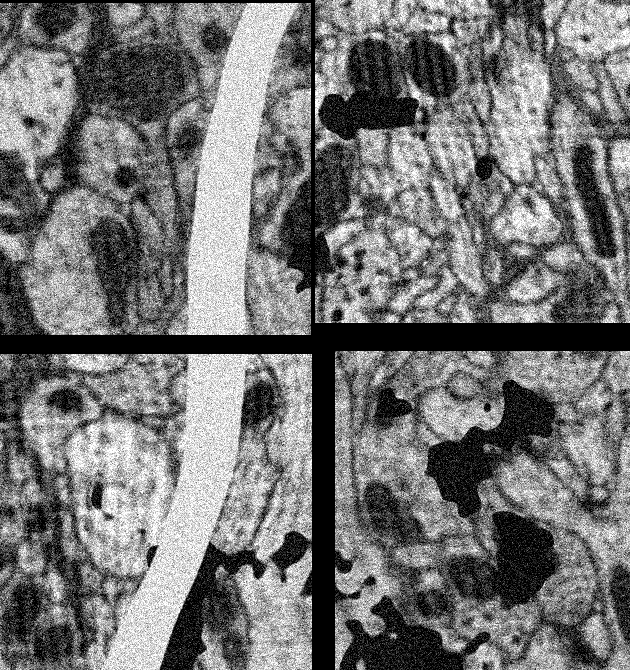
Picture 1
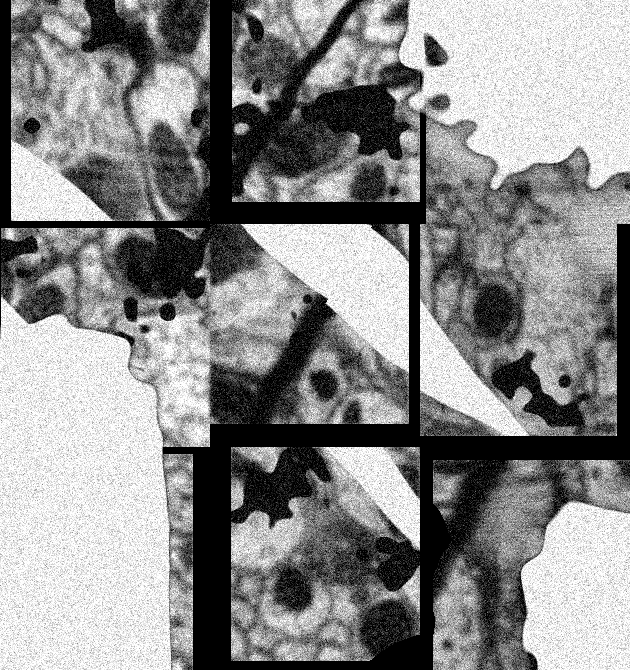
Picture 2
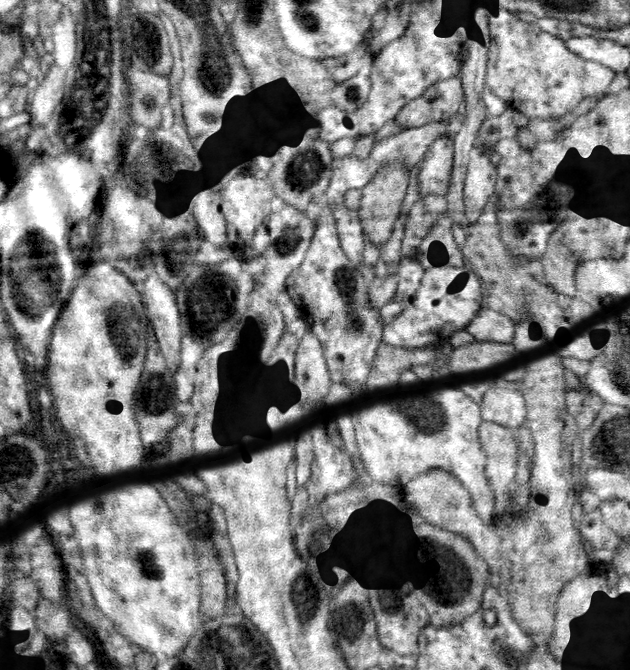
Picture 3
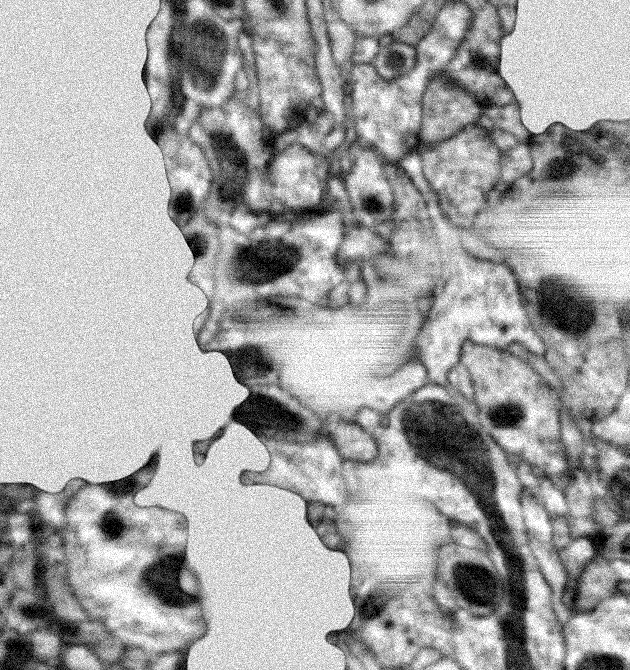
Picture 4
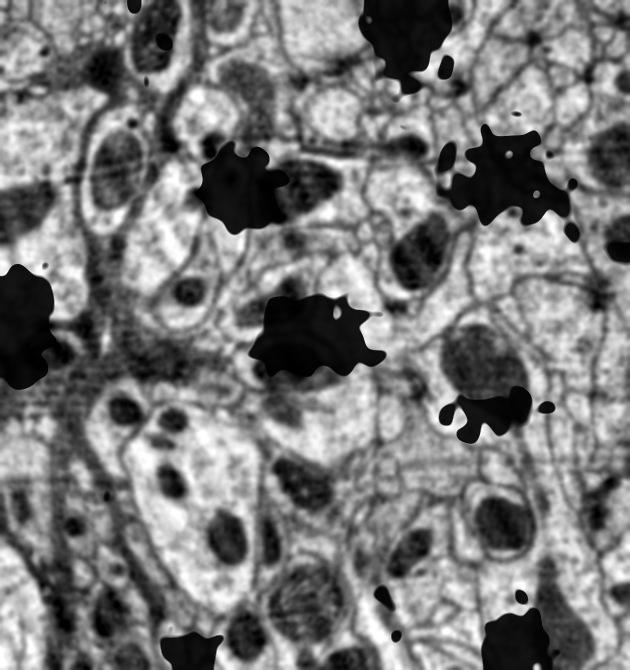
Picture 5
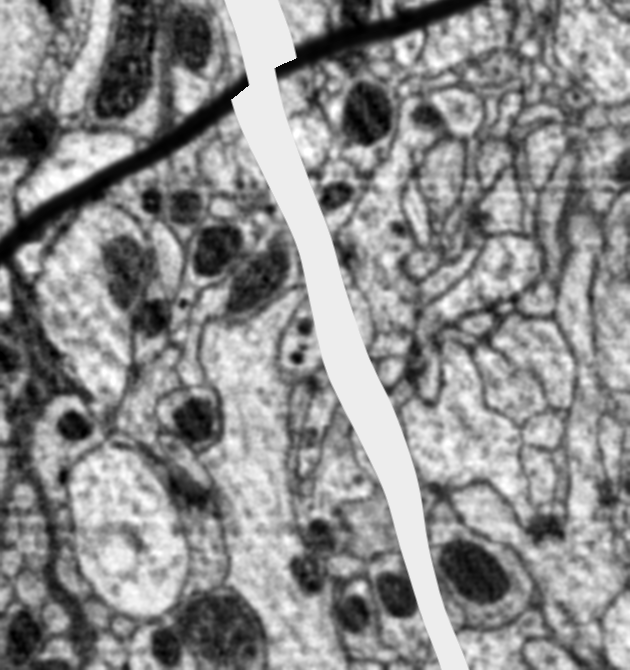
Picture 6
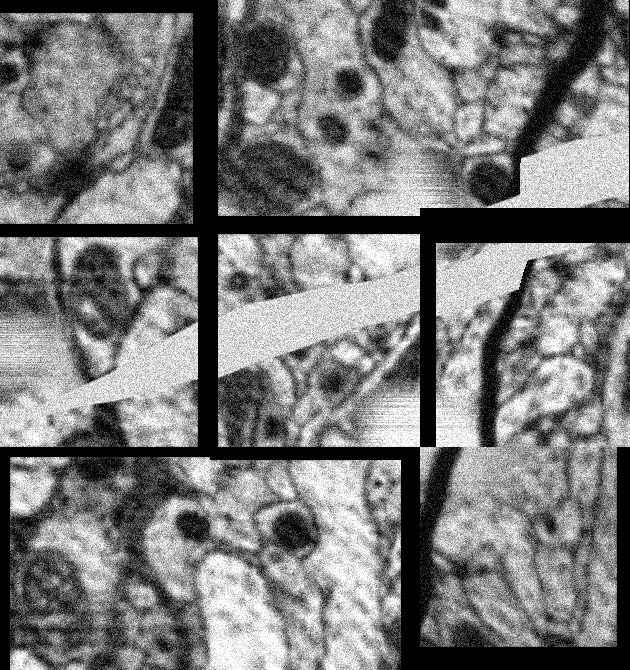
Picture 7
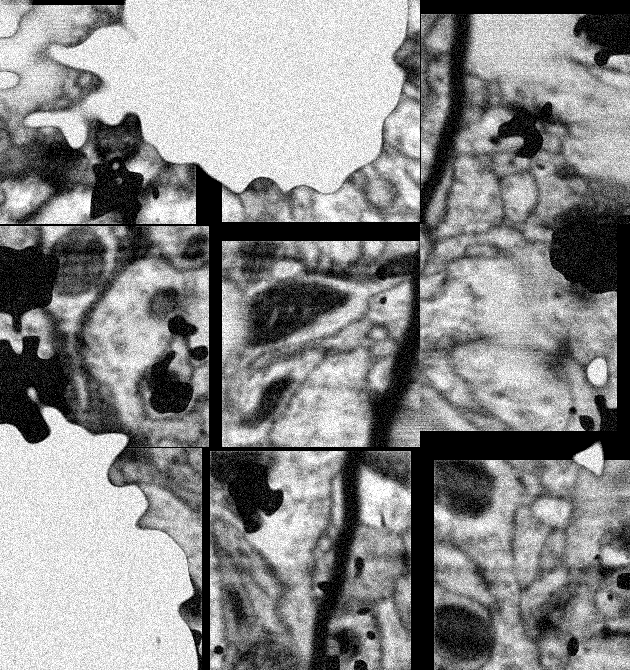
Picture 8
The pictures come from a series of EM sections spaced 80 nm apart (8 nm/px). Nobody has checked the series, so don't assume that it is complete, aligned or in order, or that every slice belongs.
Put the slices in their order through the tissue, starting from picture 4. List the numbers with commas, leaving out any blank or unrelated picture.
4, 5, 8, 2, 3, 6, 7, 1

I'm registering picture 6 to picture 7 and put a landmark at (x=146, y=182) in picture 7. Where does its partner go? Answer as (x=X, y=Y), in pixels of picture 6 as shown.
(x=105, y=147)

